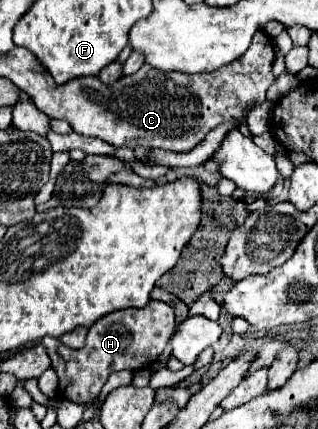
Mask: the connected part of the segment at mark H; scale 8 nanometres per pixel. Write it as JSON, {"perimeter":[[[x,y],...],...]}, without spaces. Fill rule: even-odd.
{"perimeter":[[[149,301],[143,309],[113,311],[113,315],[105,315],[105,319],[99,319],[89,329],[87,345],[83,349],[69,349],[59,339],[47,337],[43,345],[47,347],[51,367],[59,377],[59,397],[79,405],[93,403],[113,371],[139,371],[141,367],[157,361],[157,357],[165,351],[173,329],[173,309],[163,301]]]}

